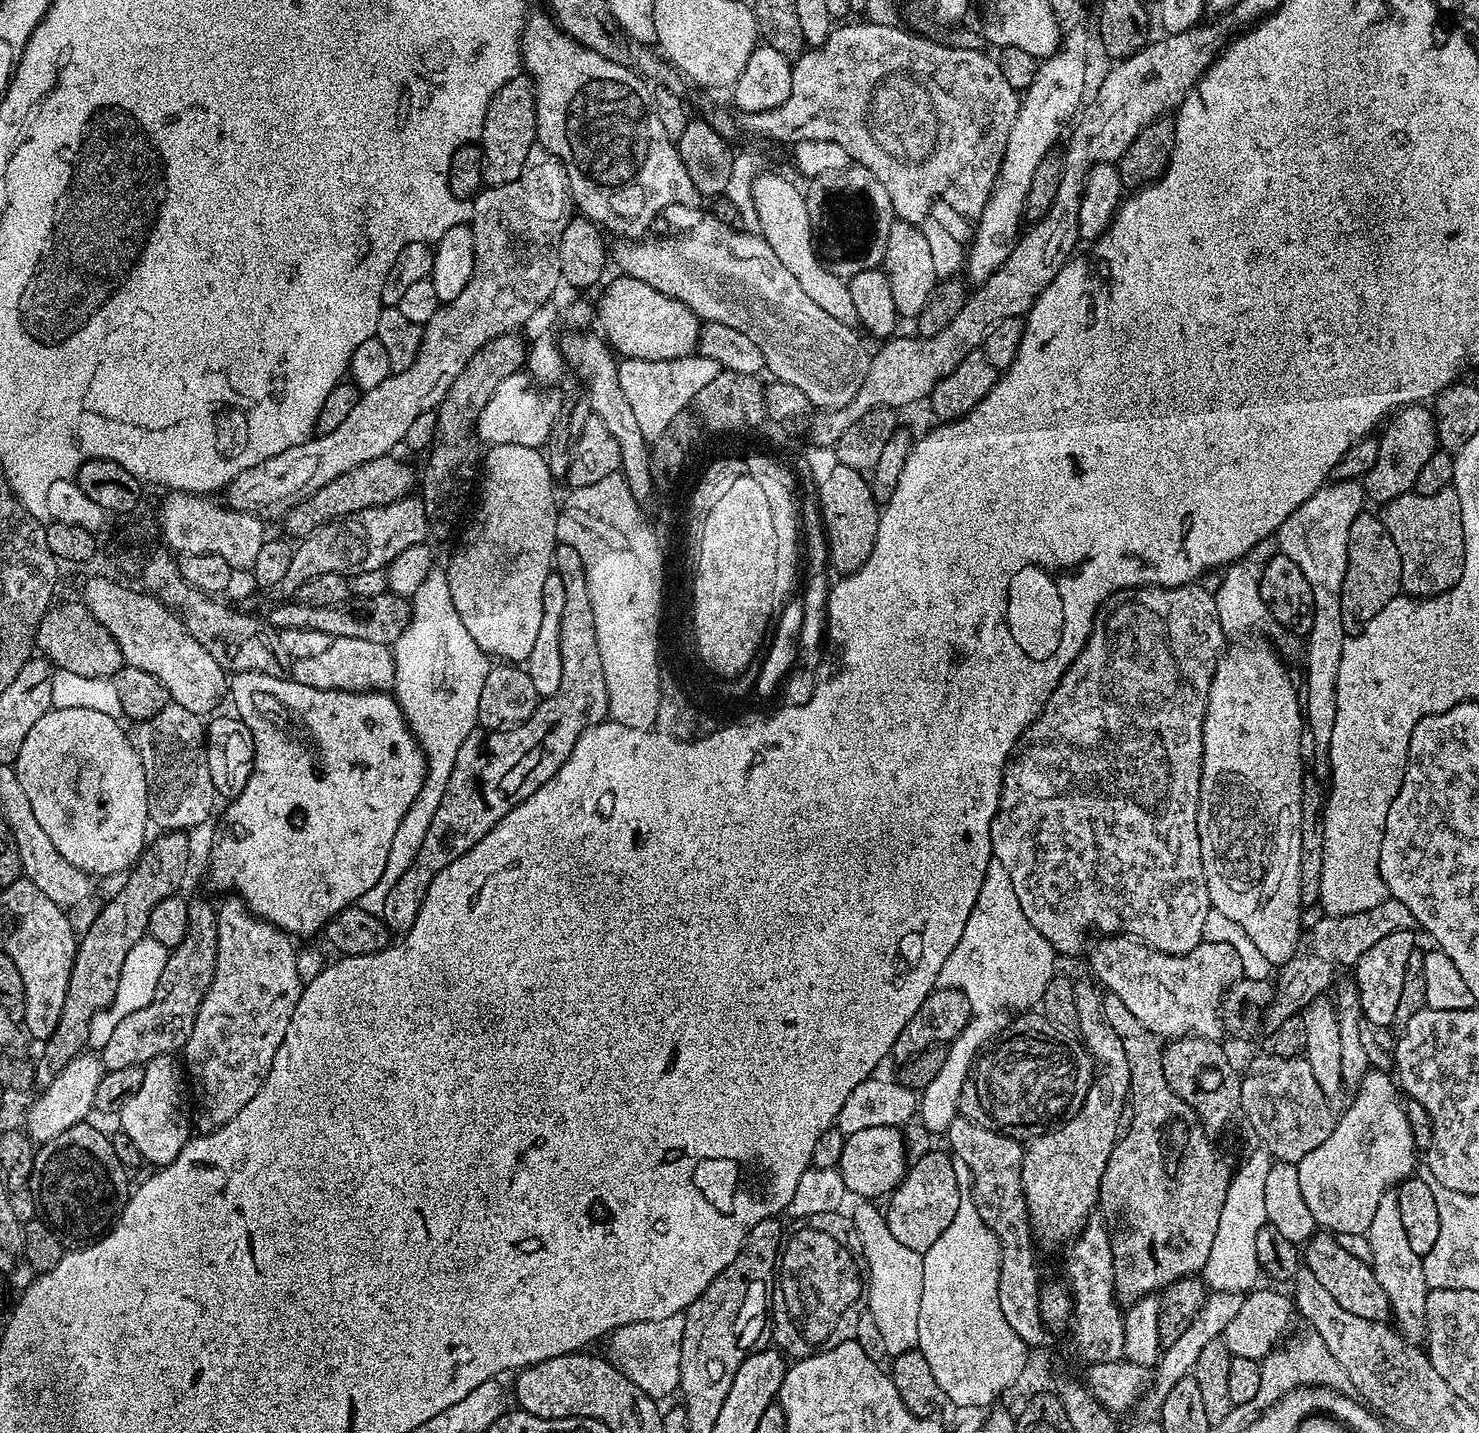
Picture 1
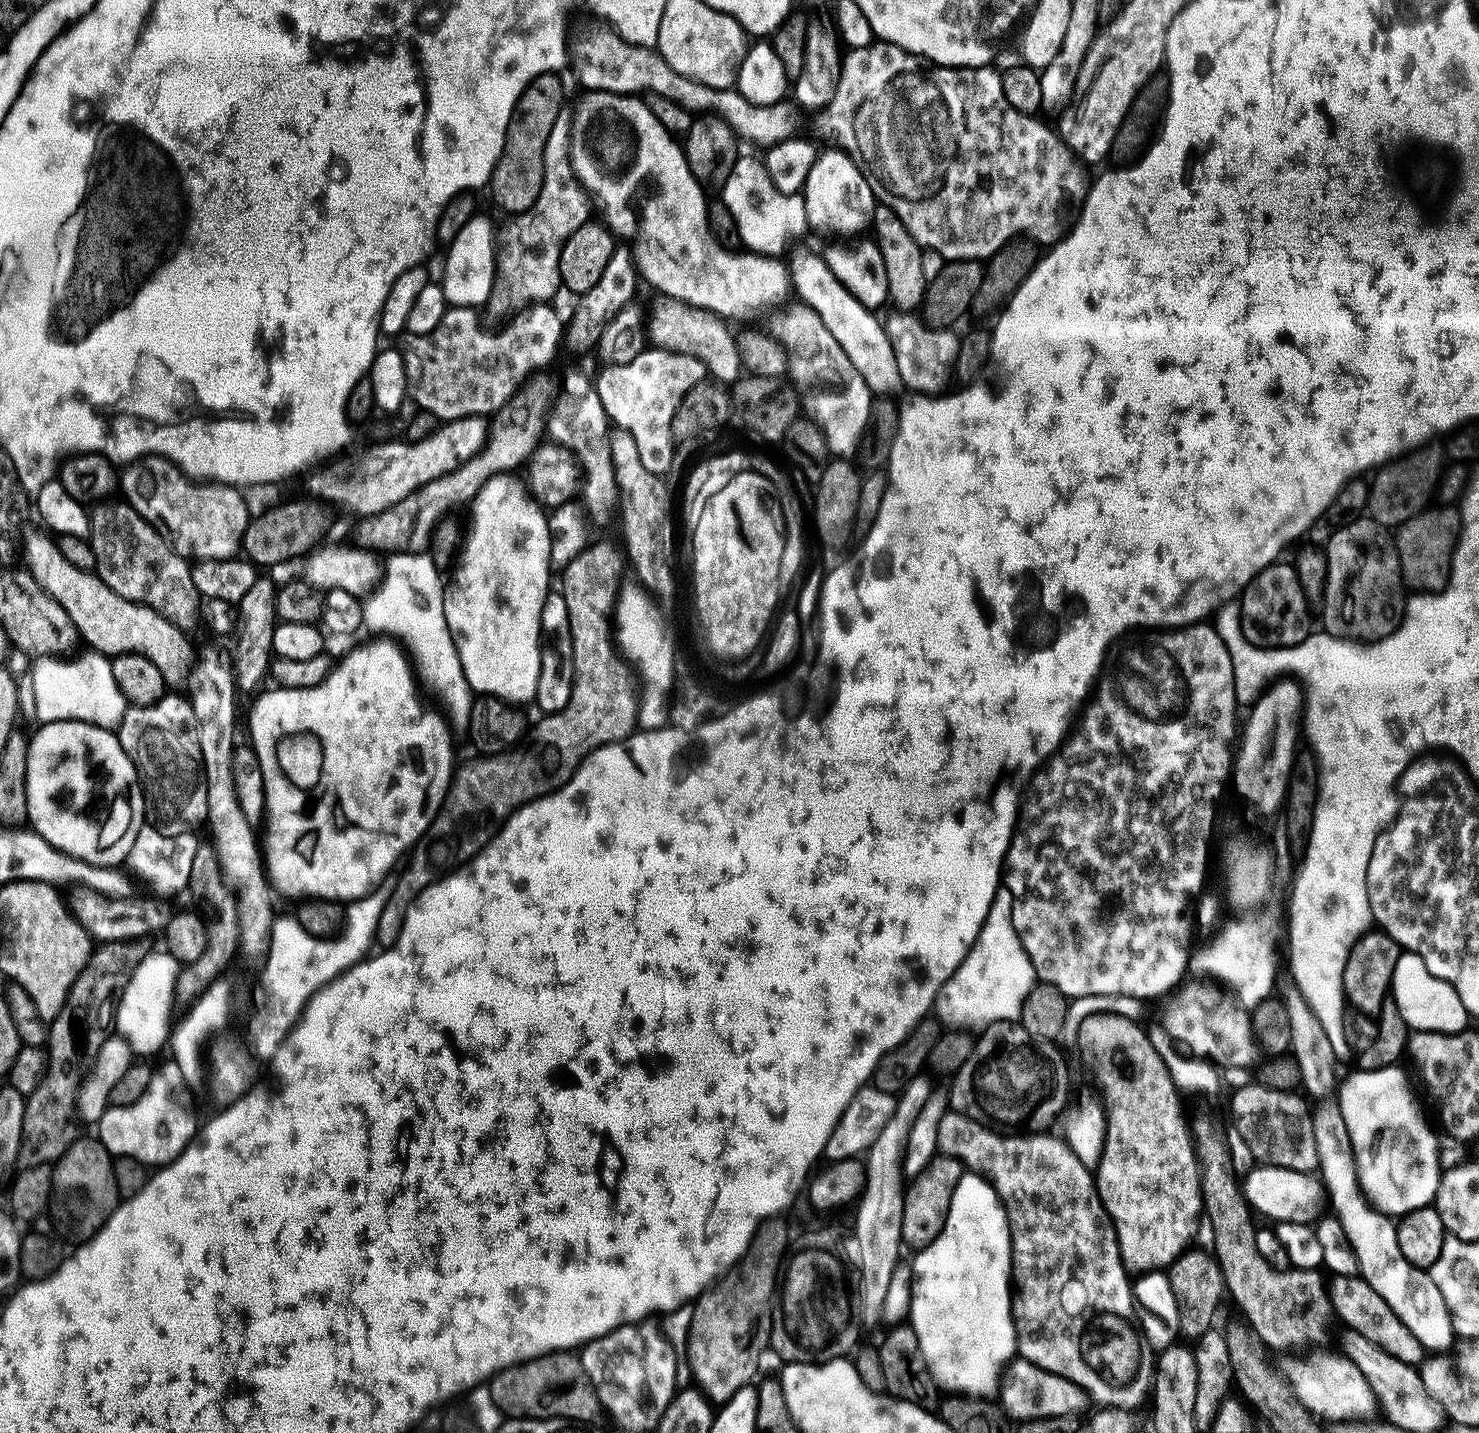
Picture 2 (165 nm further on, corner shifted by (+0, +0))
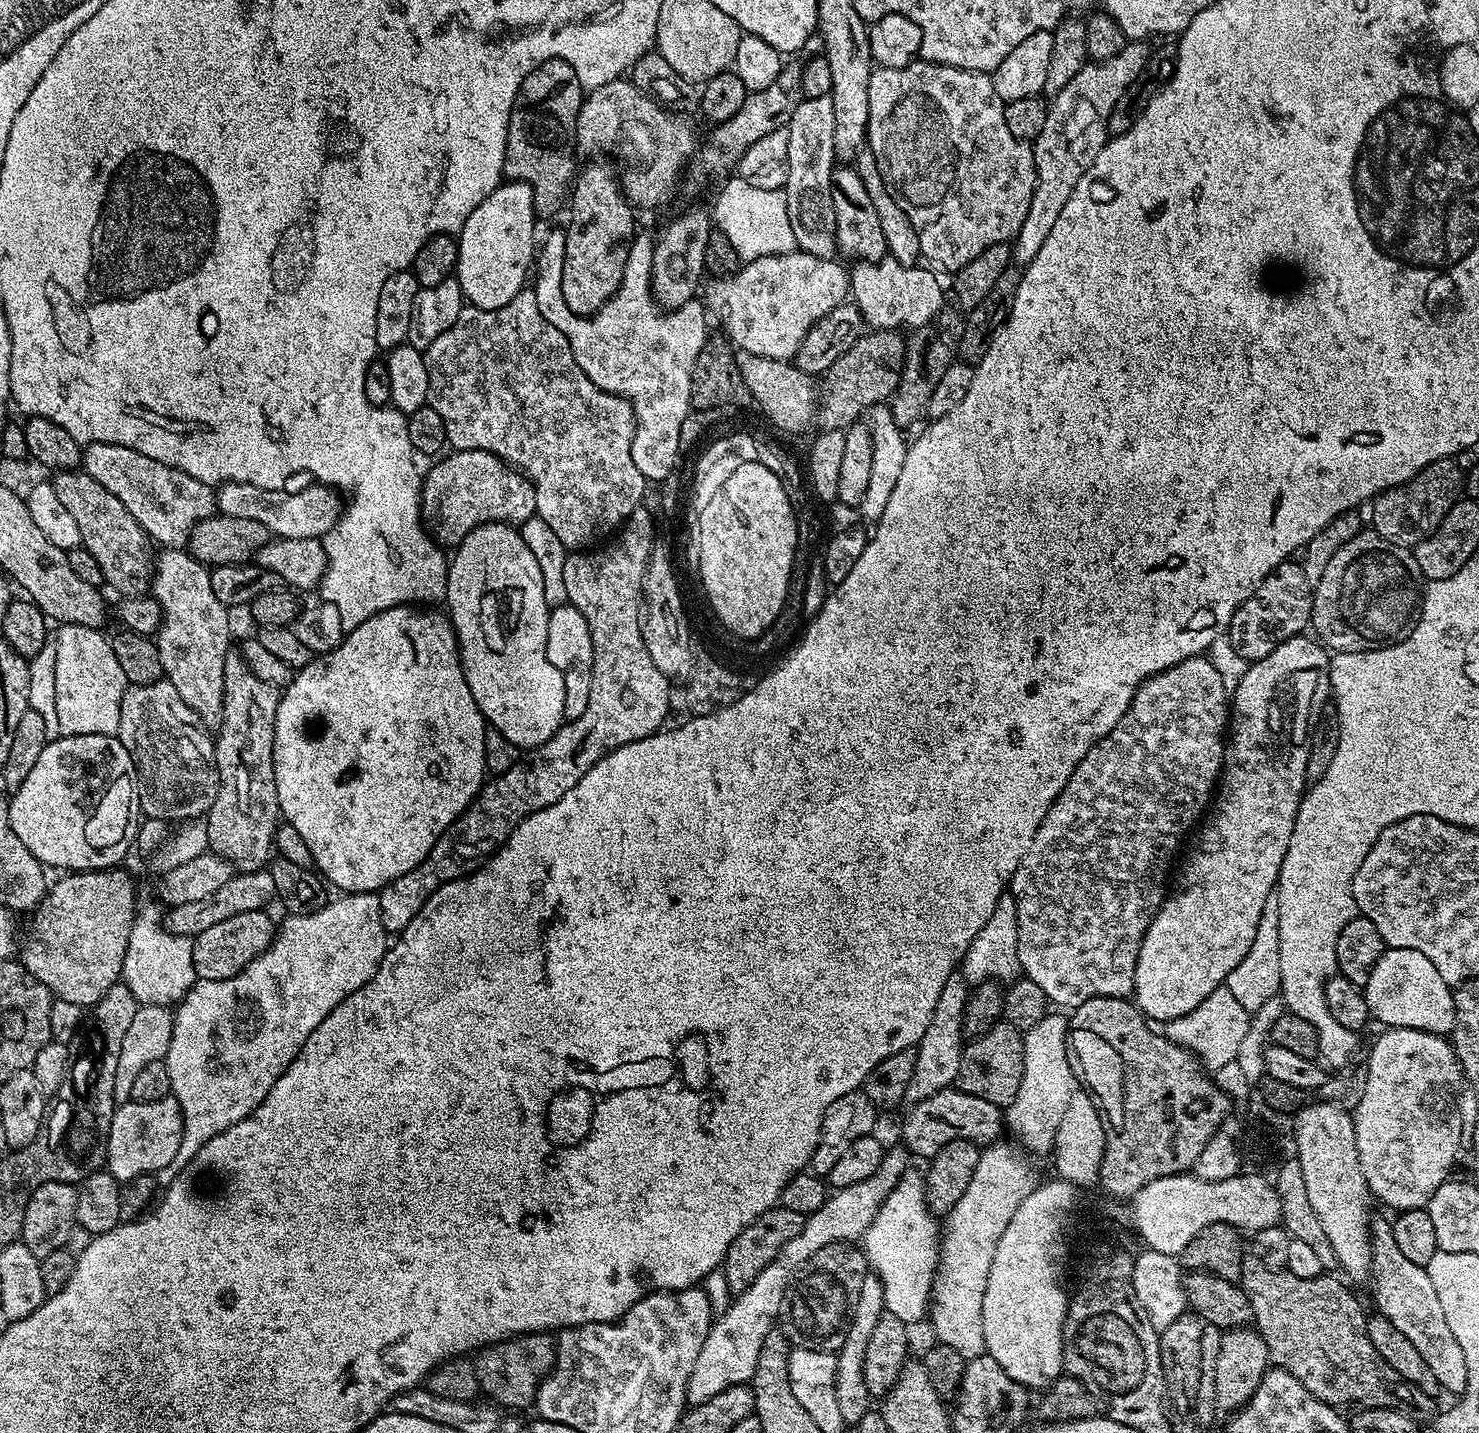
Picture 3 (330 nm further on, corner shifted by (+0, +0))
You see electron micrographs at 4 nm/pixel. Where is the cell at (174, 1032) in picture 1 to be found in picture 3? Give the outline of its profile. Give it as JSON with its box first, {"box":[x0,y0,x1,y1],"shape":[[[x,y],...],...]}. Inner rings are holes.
{"box":[204,651,282,873],"shape":[[[229,651],[224,667],[224,717],[214,736],[220,792],[204,828],[212,855],[230,862],[237,873],[259,872],[274,856],[276,830],[282,823],[274,782],[274,722],[281,695],[281,689],[262,682],[250,670],[239,651]]]}

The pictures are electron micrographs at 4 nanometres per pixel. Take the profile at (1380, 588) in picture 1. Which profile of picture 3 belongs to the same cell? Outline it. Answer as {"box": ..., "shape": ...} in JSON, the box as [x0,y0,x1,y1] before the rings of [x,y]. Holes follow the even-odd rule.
{"box":[1310,530,1424,653],"shape":[[[1361,530],[1342,546],[1342,550],[1338,550],[1338,554],[1334,554],[1334,558],[1330,558],[1322,578],[1314,586],[1310,628],[1315,639],[1333,653],[1373,652],[1410,638],[1414,626],[1420,621],[1423,603],[1424,588],[1415,555],[1407,547],[1391,544],[1376,532]]]}

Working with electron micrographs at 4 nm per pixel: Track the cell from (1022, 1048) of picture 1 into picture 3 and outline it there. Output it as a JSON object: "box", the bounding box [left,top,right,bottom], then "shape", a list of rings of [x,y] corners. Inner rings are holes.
{"box":[955,1022,1024,1106],"shape":[[[1001,1022],[986,1034],[969,1039],[965,1043],[962,1062],[958,1066],[955,1087],[961,1088],[966,1094],[974,1094],[974,1098],[986,1098],[986,1102],[1008,1106],[1018,1094],[1018,1086],[1022,1082],[1023,1073],[1024,1038],[1022,1032],[1008,1023]]]}

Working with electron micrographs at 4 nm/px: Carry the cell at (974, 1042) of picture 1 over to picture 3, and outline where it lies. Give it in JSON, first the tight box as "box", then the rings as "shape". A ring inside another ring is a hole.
{"box":[688,1147,910,1405],"shape":[[[889,1147],[883,1153],[876,1172],[870,1174],[865,1181],[835,1189],[824,1204],[818,1206],[818,1210],[807,1216],[802,1230],[794,1234],[794,1238],[790,1238],[790,1242],[786,1242],[782,1250],[778,1250],[778,1254],[774,1254],[774,1262],[770,1262],[770,1266],[766,1266],[766,1270],[762,1270],[762,1274],[758,1274],[758,1278],[754,1278],[754,1282],[750,1282],[750,1286],[746,1286],[746,1290],[739,1293],[728,1308],[713,1319],[712,1327],[706,1334],[706,1342],[702,1342],[702,1350],[698,1350],[694,1370],[688,1379],[689,1405],[701,1404],[714,1398],[714,1394],[722,1394],[722,1390],[730,1386],[748,1384],[751,1381],[758,1366],[758,1350],[762,1350],[766,1334],[777,1327],[784,1291],[788,1289],[790,1277],[803,1268],[806,1261],[814,1258],[818,1250],[831,1244],[859,1241],[870,1222],[874,1222],[890,1190],[894,1190],[905,1172],[909,1171],[908,1160],[910,1161],[909,1153],[903,1147]]]}

